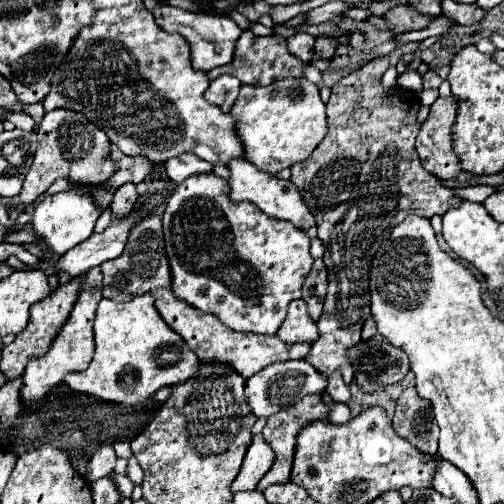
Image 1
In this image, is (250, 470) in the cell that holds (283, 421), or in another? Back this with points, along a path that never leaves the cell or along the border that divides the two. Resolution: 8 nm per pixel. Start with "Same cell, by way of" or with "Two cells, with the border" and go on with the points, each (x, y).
Two cells, with the border (256, 490), (259, 481), (271, 469), (275, 460), (275, 454), (271, 447), (269, 447), (269, 444), (263, 439), (262, 434)

